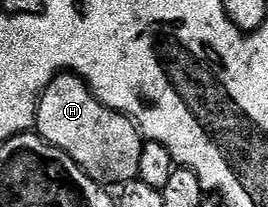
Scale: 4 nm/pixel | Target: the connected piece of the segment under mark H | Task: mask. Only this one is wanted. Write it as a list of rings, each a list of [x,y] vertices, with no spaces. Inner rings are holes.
[[[57,74],[40,95],[36,105],[35,131],[66,152],[96,182],[121,186],[139,177],[139,157],[144,138],[132,119],[104,106],[76,74]]]

